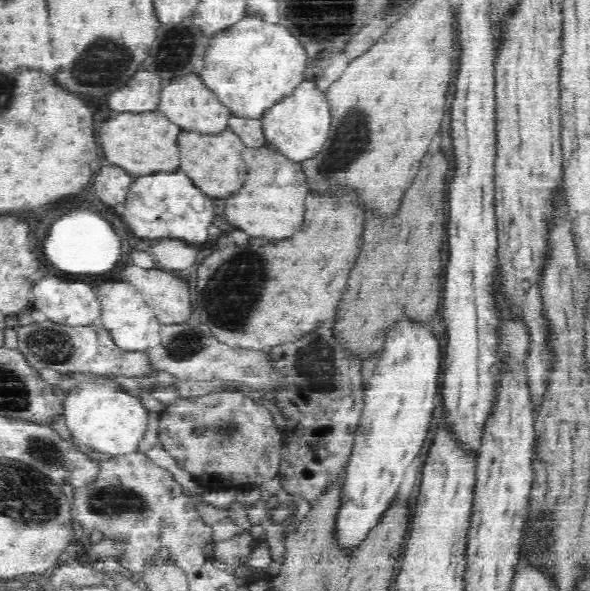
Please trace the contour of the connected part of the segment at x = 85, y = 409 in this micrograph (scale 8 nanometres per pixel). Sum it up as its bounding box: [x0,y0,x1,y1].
[62,380,147,456]

